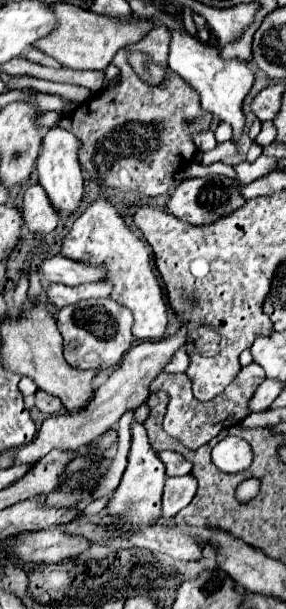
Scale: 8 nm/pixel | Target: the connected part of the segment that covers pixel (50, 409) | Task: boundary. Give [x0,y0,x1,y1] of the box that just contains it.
[36,390,62,416]

